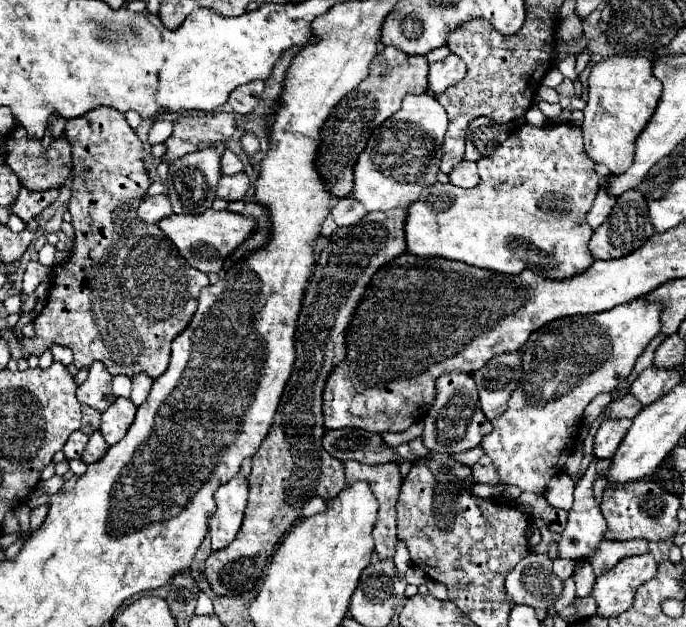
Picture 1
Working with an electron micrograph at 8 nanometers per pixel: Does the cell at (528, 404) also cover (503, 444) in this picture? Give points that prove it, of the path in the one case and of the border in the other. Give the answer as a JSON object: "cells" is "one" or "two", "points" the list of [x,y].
{"cells":"one","points":[[523,427]]}

